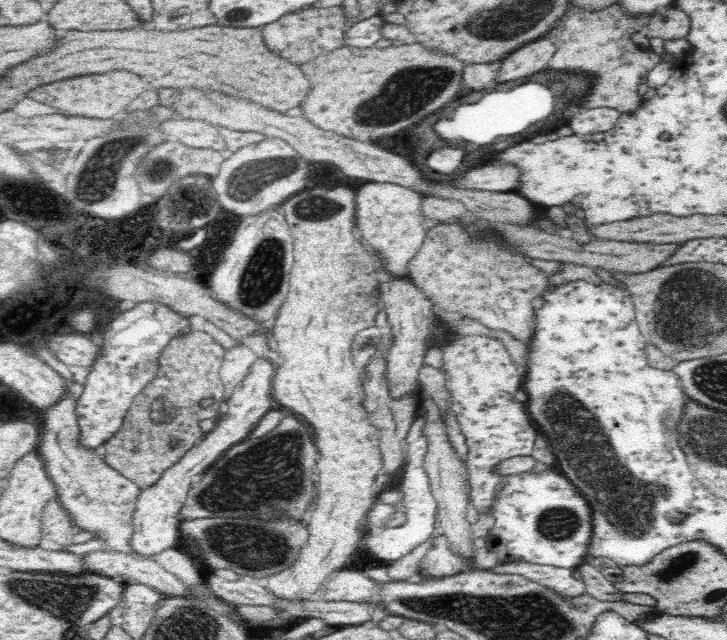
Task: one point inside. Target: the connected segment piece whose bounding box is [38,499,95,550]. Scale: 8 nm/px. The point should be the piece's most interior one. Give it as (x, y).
(57, 528)

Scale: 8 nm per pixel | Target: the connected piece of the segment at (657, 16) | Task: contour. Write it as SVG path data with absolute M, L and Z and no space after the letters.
M664 8L650 16L650 22L642 32L649 39L680 40L686 38L688 30L690 30L690 18L684 12Z

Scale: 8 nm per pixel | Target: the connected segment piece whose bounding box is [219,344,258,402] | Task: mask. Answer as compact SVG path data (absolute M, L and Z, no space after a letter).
M238 344L225 350L219 371L224 386L220 402L229 399L234 387L247 375L249 367L257 358L258 356L245 344Z

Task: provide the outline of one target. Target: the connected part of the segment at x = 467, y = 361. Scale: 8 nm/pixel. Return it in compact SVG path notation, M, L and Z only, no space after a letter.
M452 334L452 340L443 343L442 361L444 368L441 374L452 392L451 409L456 422L468 445L466 465L468 468L472 505L478 512L488 511L493 504L494 488L503 480L496 468L504 460L531 456L536 430L530 416L522 410L522 402L514 400L514 394L520 390L522 374L516 364L510 360L510 354L495 338L476 335L458 336Z

